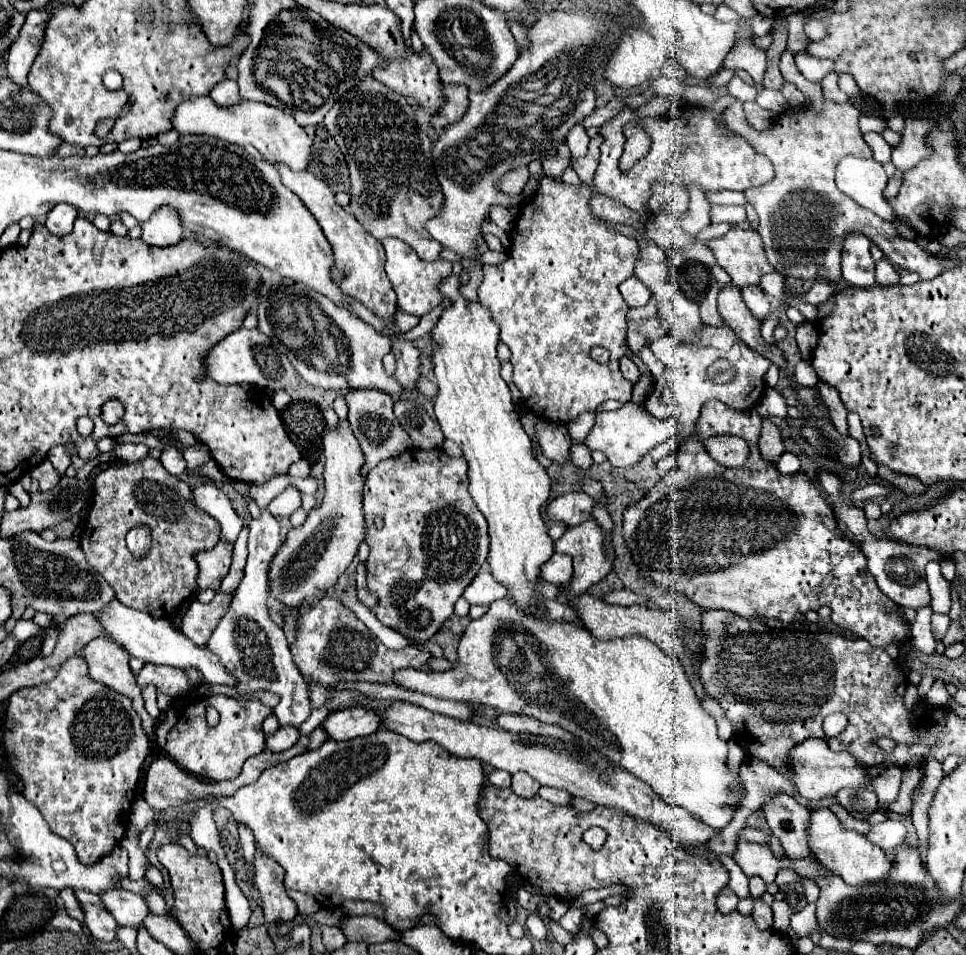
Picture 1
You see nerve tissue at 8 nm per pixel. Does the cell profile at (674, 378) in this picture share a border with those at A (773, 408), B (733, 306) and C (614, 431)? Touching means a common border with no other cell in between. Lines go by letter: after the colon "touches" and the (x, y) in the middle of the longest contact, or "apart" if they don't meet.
A: touches (760, 397)
B: touches (761, 353)
C: touches (662, 419)

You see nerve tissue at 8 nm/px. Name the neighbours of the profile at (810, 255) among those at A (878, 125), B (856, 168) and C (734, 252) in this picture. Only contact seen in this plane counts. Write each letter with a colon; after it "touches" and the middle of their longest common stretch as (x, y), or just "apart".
A: touches (858, 125)
B: touches (853, 198)
C: touches (764, 250)

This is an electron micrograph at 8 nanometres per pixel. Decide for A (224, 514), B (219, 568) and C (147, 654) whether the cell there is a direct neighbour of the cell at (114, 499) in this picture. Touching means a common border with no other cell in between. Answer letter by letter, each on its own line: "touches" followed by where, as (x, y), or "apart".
A: touches (206, 512)
B: touches (197, 562)
C: touches (140, 609)

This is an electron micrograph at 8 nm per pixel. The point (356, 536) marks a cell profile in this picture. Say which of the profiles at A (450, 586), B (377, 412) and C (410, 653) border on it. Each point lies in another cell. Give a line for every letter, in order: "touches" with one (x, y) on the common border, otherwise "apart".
A: touches (362, 508)
B: touches (359, 445)
C: touches (318, 599)

